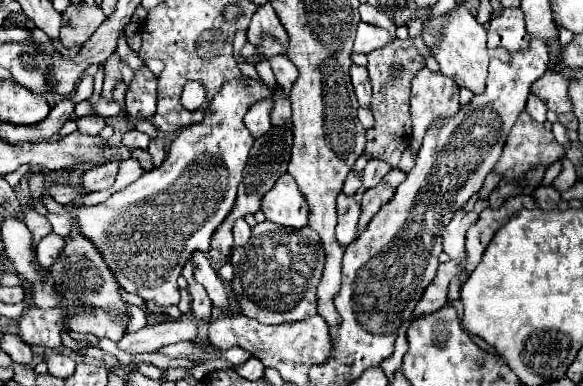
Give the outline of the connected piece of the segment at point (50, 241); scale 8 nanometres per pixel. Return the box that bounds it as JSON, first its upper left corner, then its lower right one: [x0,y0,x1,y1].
[37,232,64,268]

